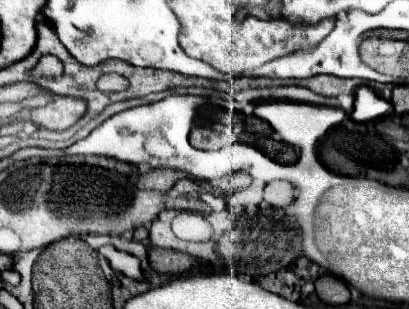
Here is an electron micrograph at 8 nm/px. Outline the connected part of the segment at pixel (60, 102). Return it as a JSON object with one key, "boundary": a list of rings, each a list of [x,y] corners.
{"boundary":[[[50,93],[50,101],[44,107],[30,109],[28,119],[50,131],[64,131],[72,127],[84,113],[86,113],[86,101]]]}

